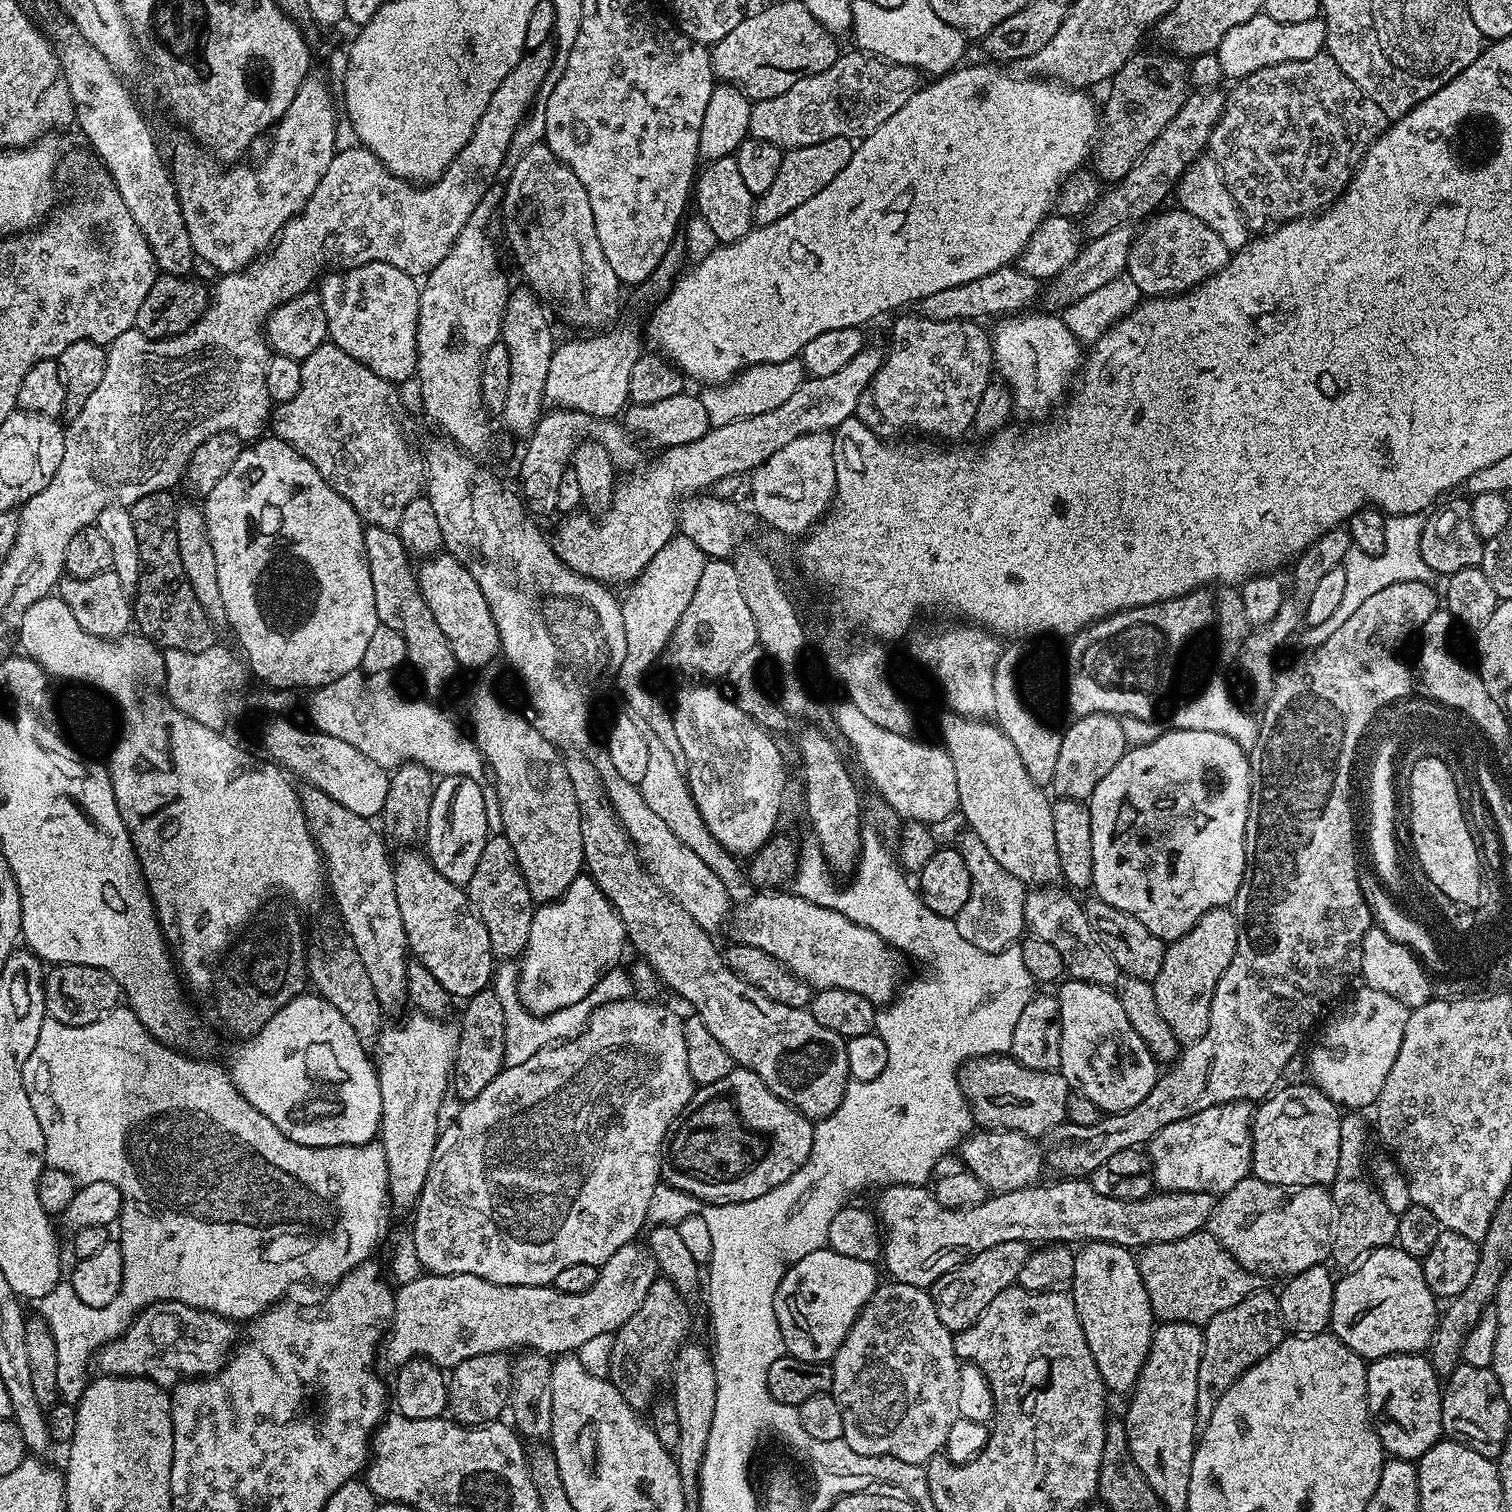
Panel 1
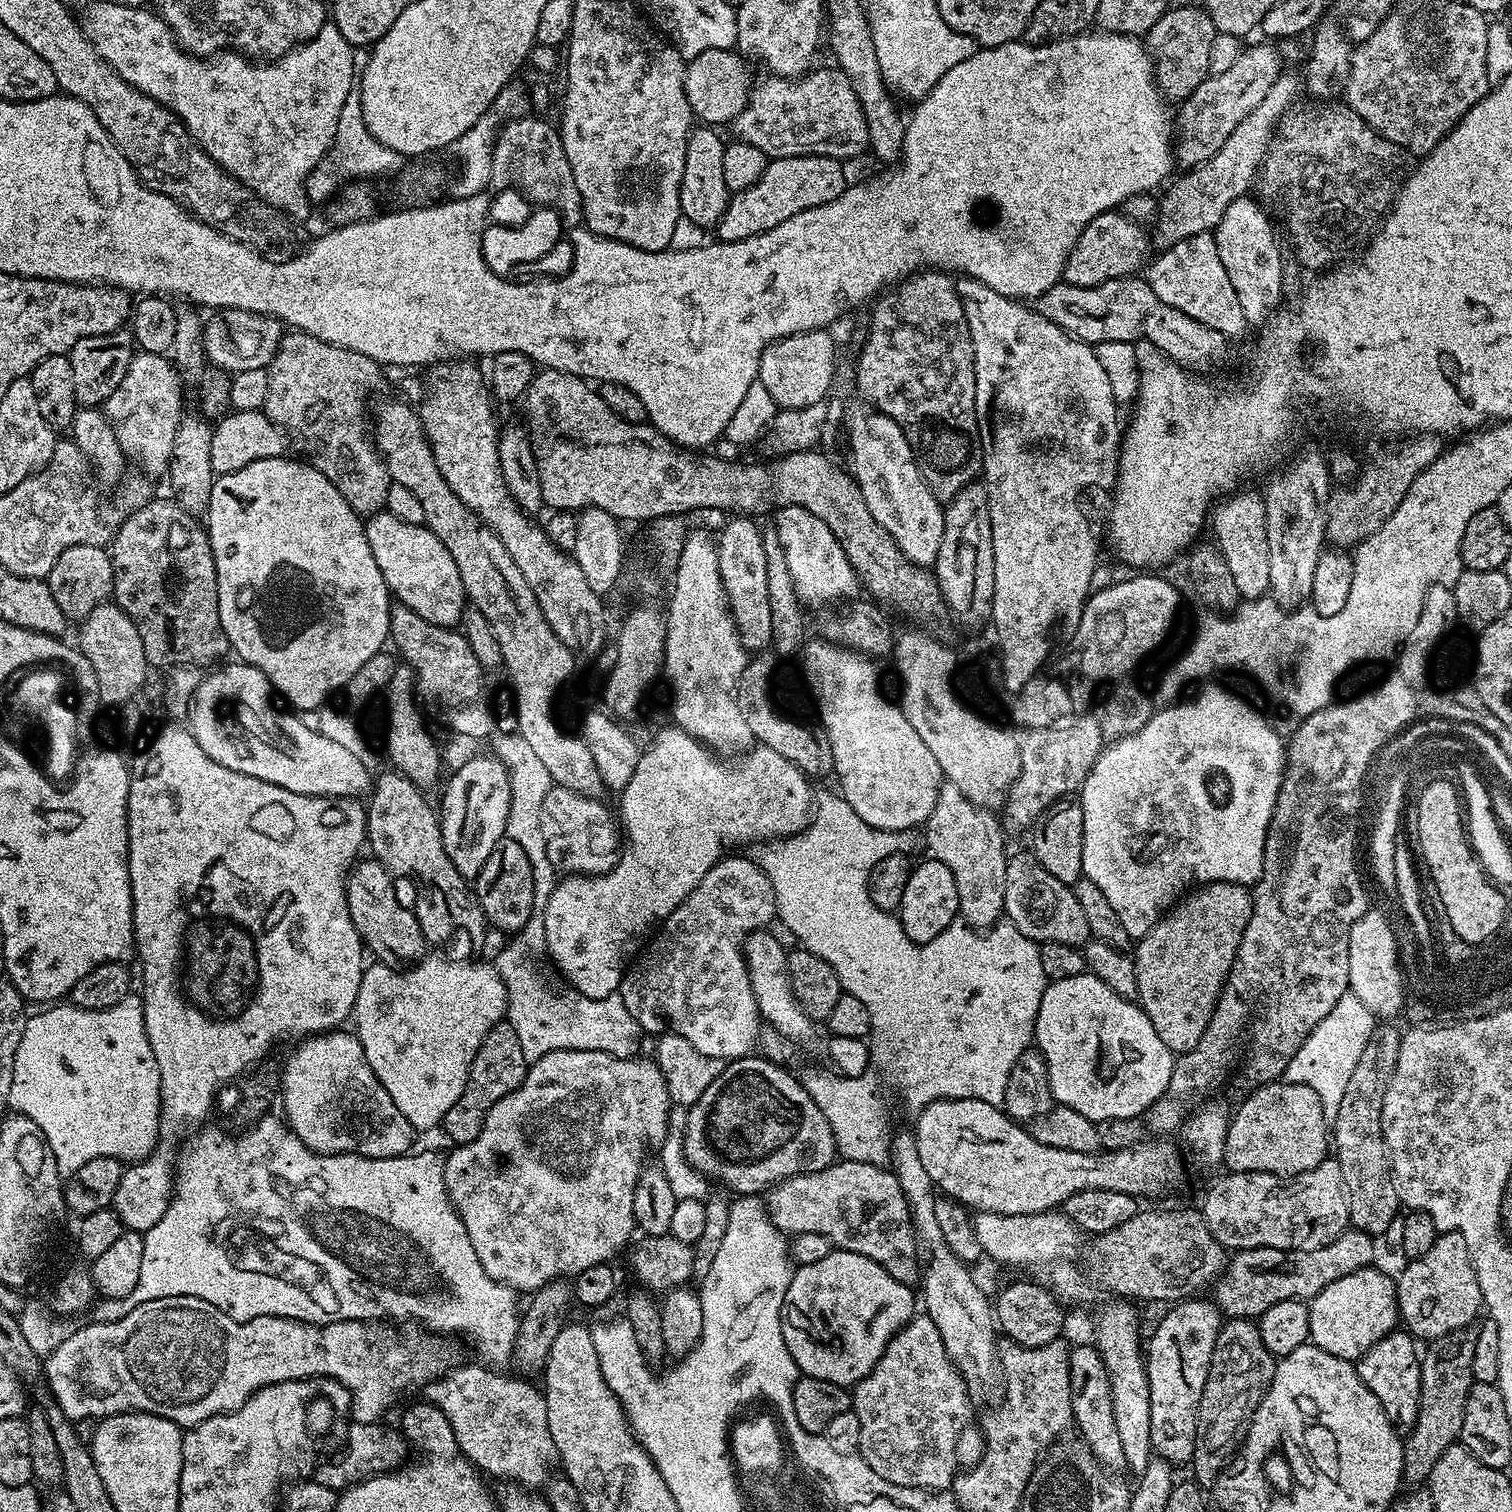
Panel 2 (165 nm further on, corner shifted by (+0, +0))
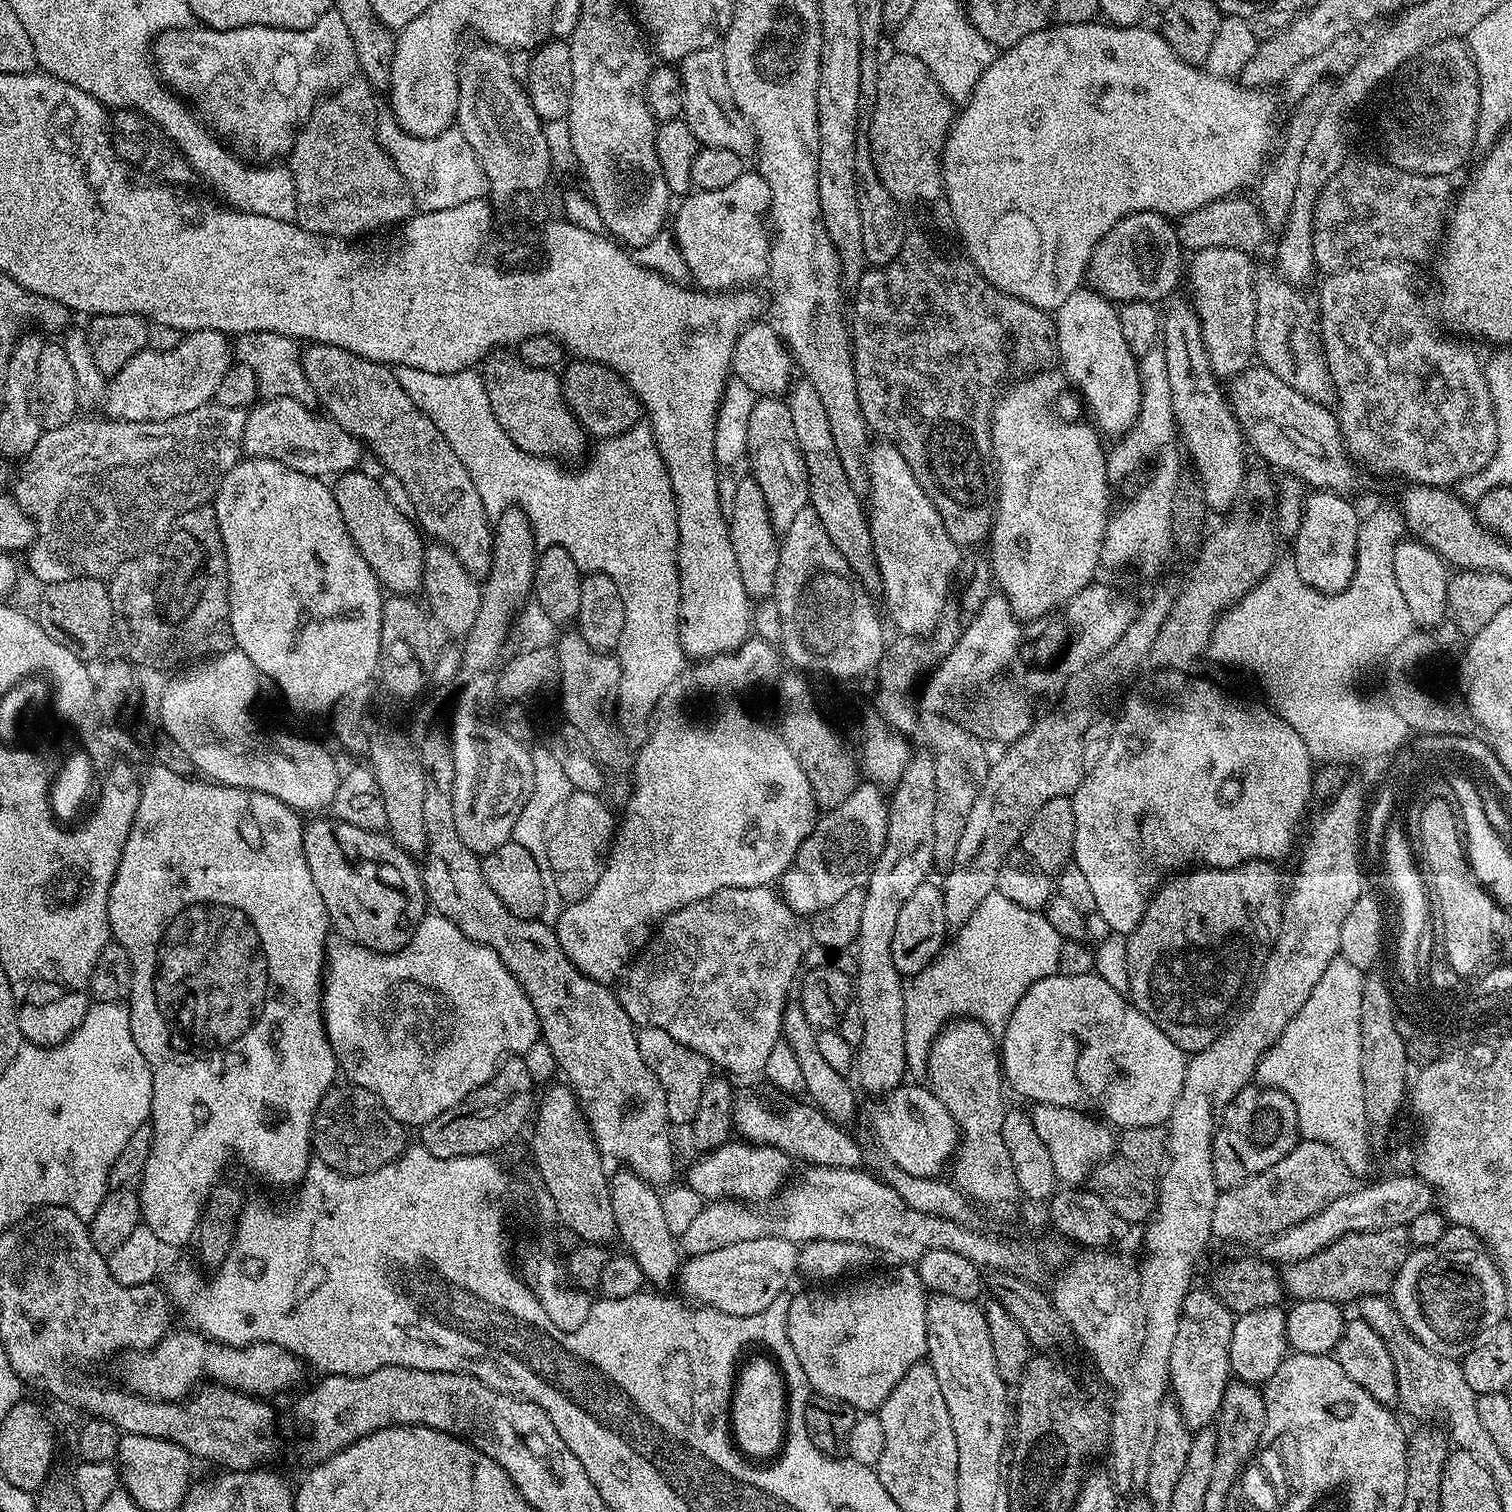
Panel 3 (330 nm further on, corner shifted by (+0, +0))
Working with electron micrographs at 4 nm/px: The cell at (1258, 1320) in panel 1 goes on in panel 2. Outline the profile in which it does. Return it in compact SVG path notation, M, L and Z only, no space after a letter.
M1232 1318L1221 1323L1210 1370L1206 1374L1206 1386L1202 1388L1202 1398L1198 1402L1194 1430L1194 1454L1190 1471L1201 1488L1208 1490L1215 1485L1218 1473L1226 1464L1220 1455L1231 1446L1236 1435L1241 1435L1248 1421L1253 1419L1260 1399L1272 1384L1277 1363L1277 1357L1266 1350L1260 1329L1251 1319Z

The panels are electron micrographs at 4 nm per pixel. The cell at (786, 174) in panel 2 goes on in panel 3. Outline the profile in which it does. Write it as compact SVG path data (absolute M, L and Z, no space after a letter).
M745 170L736 181L722 190L696 190L681 200L684 201L676 212L676 228L674 227L676 245L682 250L689 277L693 281L696 279L695 283L701 289L736 290L741 286L751 285L748 284L751 280L758 279L760 275L763 277L767 273L770 232L766 227L766 217L772 207L772 195L770 186L766 186L766 178L762 178L759 171Z

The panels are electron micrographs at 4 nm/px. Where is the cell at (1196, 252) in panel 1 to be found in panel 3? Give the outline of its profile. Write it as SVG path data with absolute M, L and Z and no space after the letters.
M1210 248L1197 251L1191 258L1186 264L1186 284L1188 280L1192 307L1202 322L1202 338L1210 354L1210 366L1218 378L1239 376L1256 356L1253 257L1241 249Z

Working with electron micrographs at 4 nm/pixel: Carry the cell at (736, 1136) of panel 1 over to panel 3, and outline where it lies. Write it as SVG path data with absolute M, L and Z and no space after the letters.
M765 1086L766 1088L748 1088L745 1092L737 1091L735 1093L734 1099L732 1101L732 1122L737 1133L741 1132L743 1139L747 1141L749 1144L765 1144L766 1146L770 1146L771 1148L780 1148L789 1158L795 1158L796 1156L800 1160L805 1160L803 1163L808 1166L815 1166L817 1168L860 1168L863 1165L864 1160L864 1152L860 1149L860 1144L855 1140L852 1136L847 1136L846 1133L843 1132L841 1125L837 1123L837 1121L832 1120L827 1116L826 1113L823 1112L819 1107L816 1107L813 1103L806 1102L806 1104L802 1104L795 1095L791 1095L786 1092L781 1092L779 1089L773 1086Z

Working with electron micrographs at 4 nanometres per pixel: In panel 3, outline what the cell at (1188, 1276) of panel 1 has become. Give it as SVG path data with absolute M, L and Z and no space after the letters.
M1405 1225L1390 1226L1382 1230L1346 1234L1330 1246L1310 1254L1310 1258L1294 1260L1279 1269L1283 1291L1297 1300L1330 1300L1359 1302L1365 1296L1384 1296L1391 1293L1392 1283L1396 1281L1402 1262L1406 1262L1413 1247Z

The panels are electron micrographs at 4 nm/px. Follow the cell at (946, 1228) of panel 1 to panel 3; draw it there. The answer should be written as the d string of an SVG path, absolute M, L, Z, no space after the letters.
M739 1143L723 1144L696 1158L700 1160L694 1161L688 1168L688 1187L698 1190L698 1194L702 1194L708 1202L725 1198L741 1202L771 1201L781 1191L790 1158L780 1148L771 1148L765 1144Z

